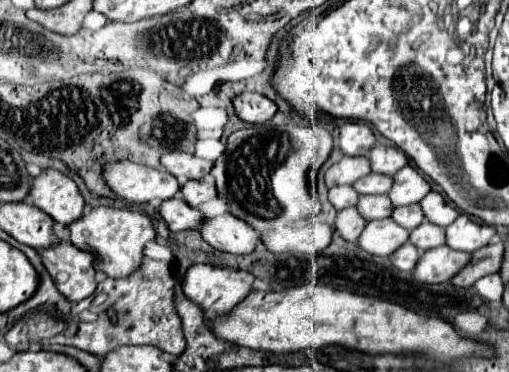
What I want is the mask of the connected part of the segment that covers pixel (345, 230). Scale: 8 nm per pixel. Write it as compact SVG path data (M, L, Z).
M352 206L344 208L344 210L338 210L336 222L334 222L336 232L348 242L356 242L356 238L360 236L360 230L364 228L364 224L366 224L366 220L360 218L356 208L352 208Z

